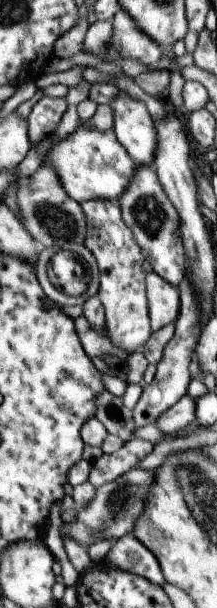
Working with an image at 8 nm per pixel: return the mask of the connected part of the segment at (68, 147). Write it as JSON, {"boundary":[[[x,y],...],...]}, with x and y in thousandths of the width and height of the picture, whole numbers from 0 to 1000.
{"boundary":[[[373,207],[300,229],[235,235],[194,263],[194,271],[207,268],[244,275],[290,313],[364,336],[438,327],[544,336],[631,281],[631,271],[539,234],[516,214],[442,215]]]}

